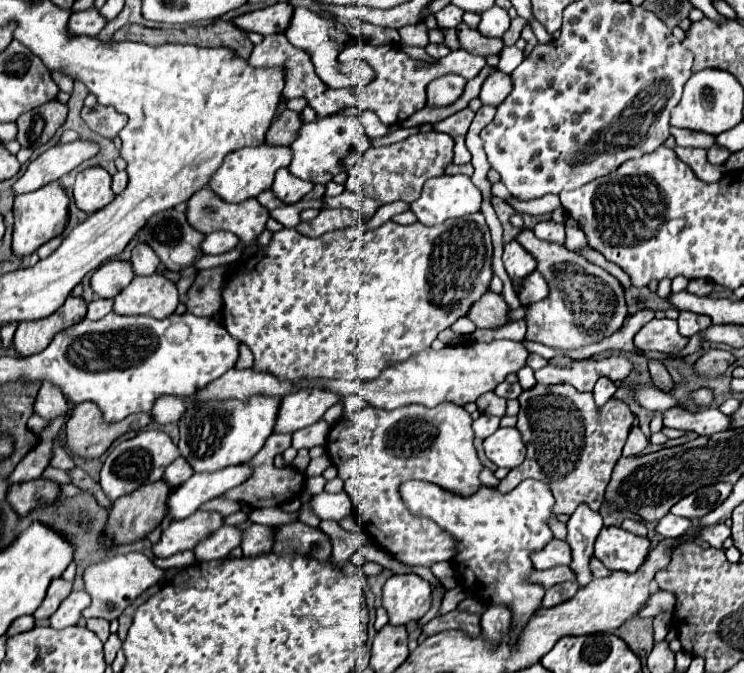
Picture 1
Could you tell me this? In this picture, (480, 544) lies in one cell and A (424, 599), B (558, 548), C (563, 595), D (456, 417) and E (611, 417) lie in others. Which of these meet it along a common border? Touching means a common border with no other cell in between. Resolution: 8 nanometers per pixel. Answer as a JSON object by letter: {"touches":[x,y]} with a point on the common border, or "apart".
{"A":"apart","B":{"touches":[536,551]},"C":{"touches":[542,597]},"D":{"touches":[429,518]},"E":{"touches":[536,480]}}

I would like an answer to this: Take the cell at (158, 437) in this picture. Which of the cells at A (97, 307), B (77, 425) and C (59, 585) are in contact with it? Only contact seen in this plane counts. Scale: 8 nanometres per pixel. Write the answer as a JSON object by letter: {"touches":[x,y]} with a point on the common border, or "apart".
{"A":"apart","B":{"touches":[108,451]},"C":"apart"}

